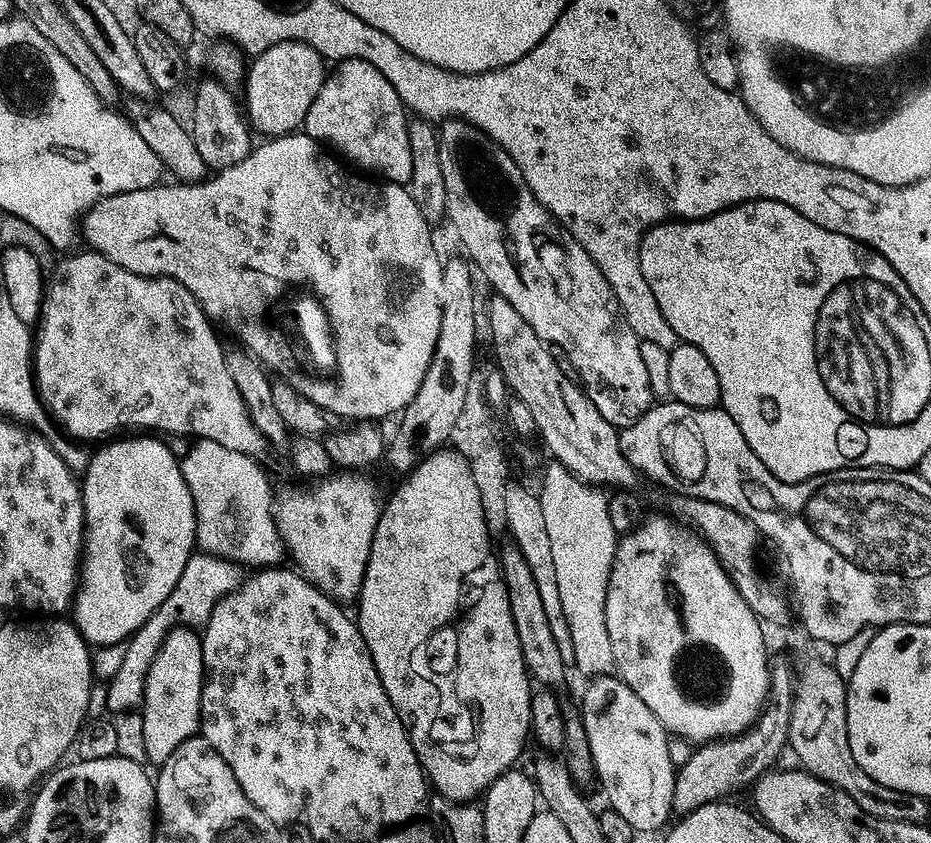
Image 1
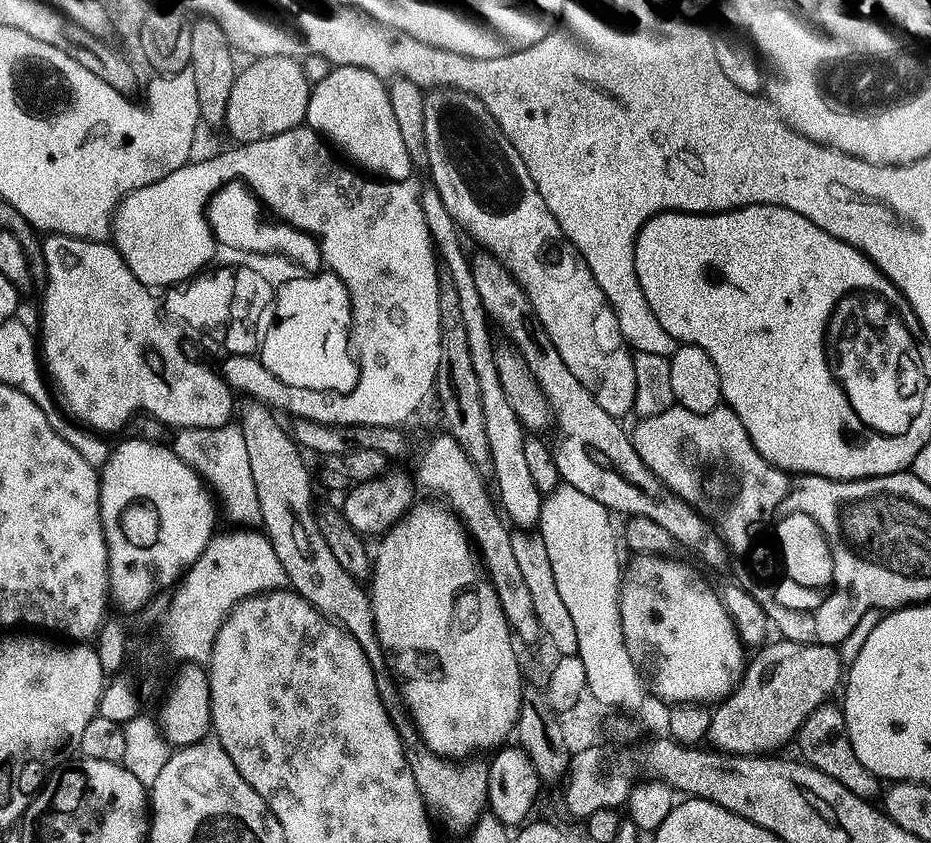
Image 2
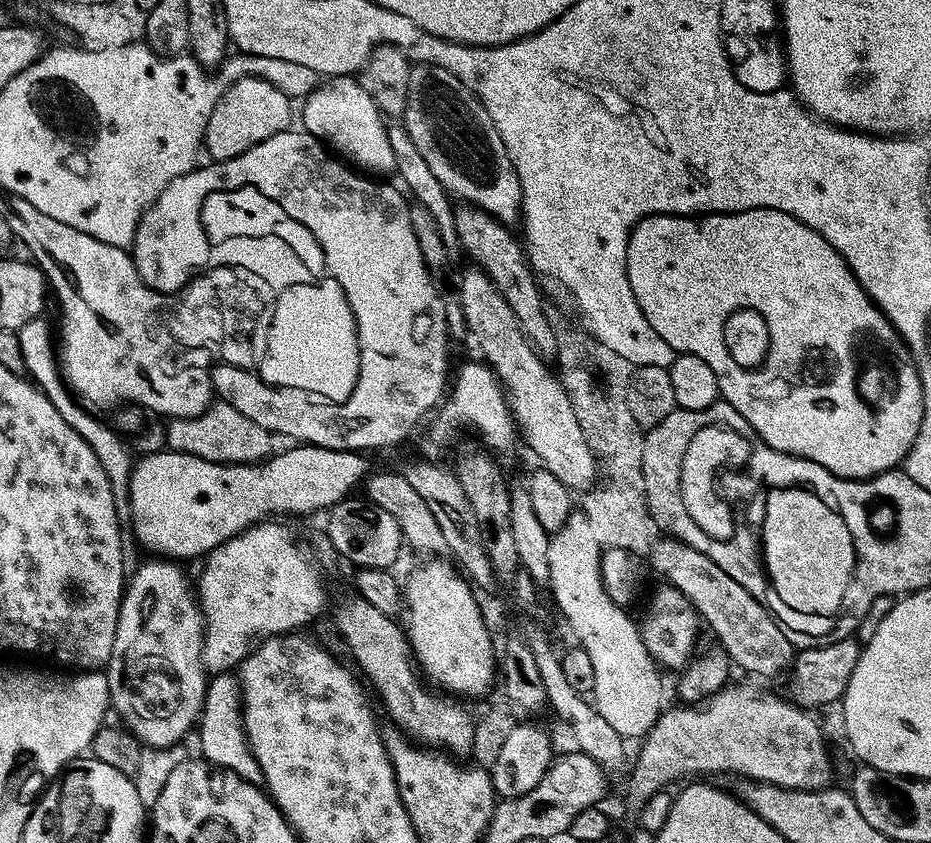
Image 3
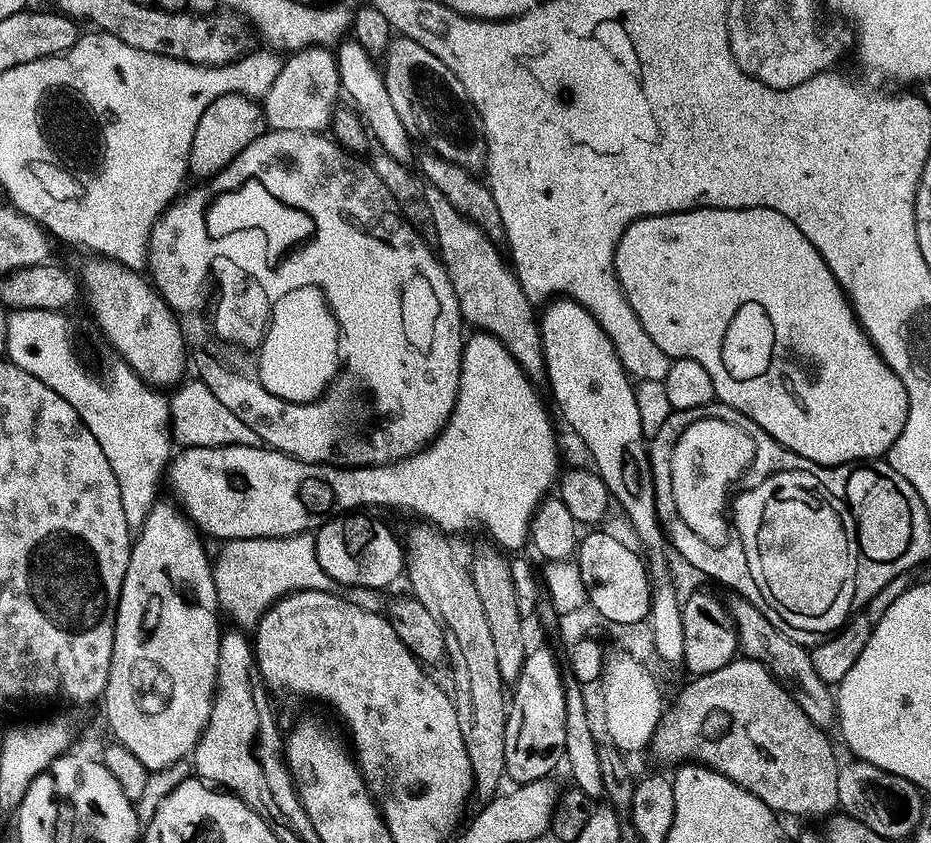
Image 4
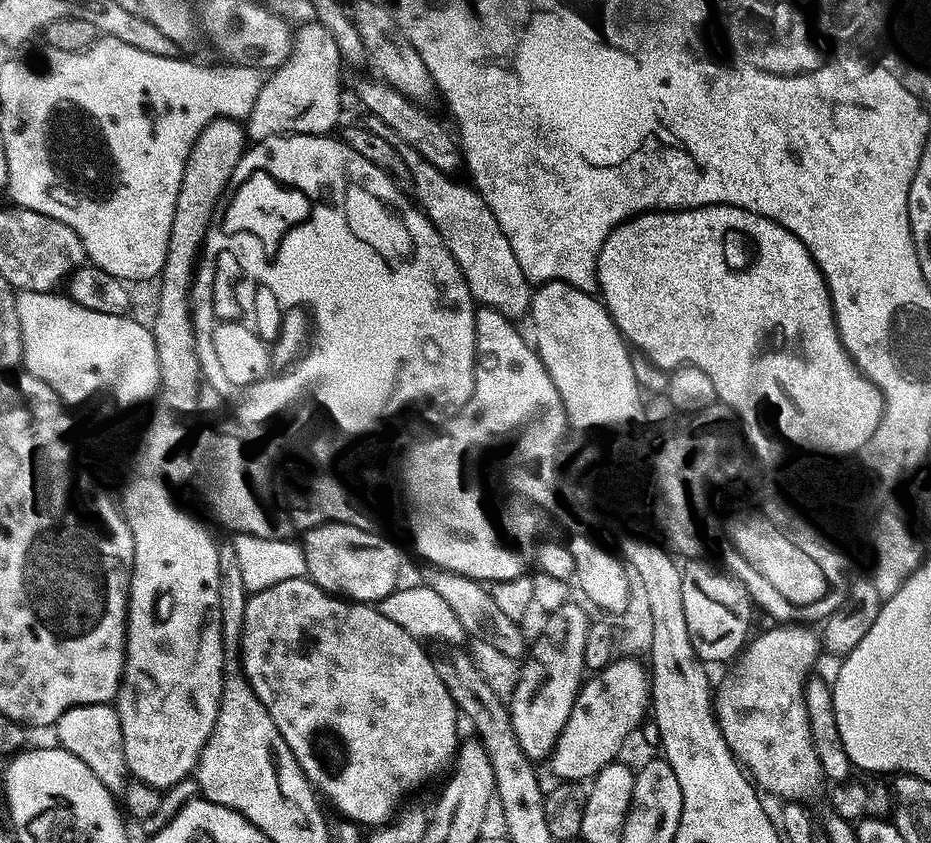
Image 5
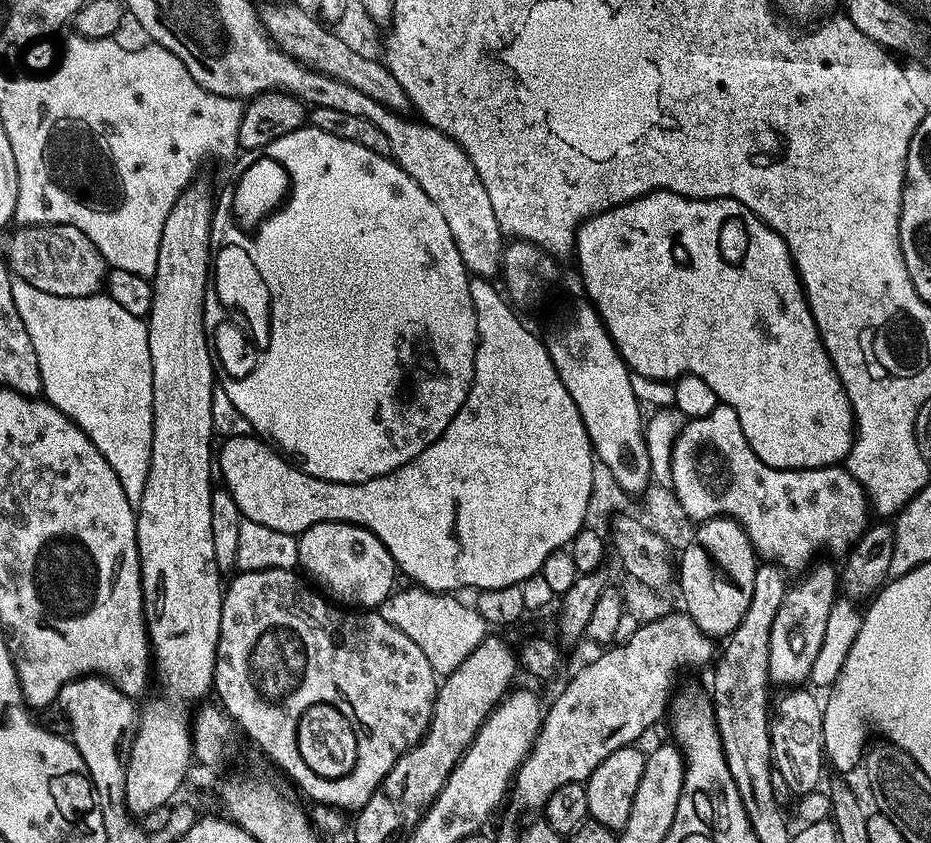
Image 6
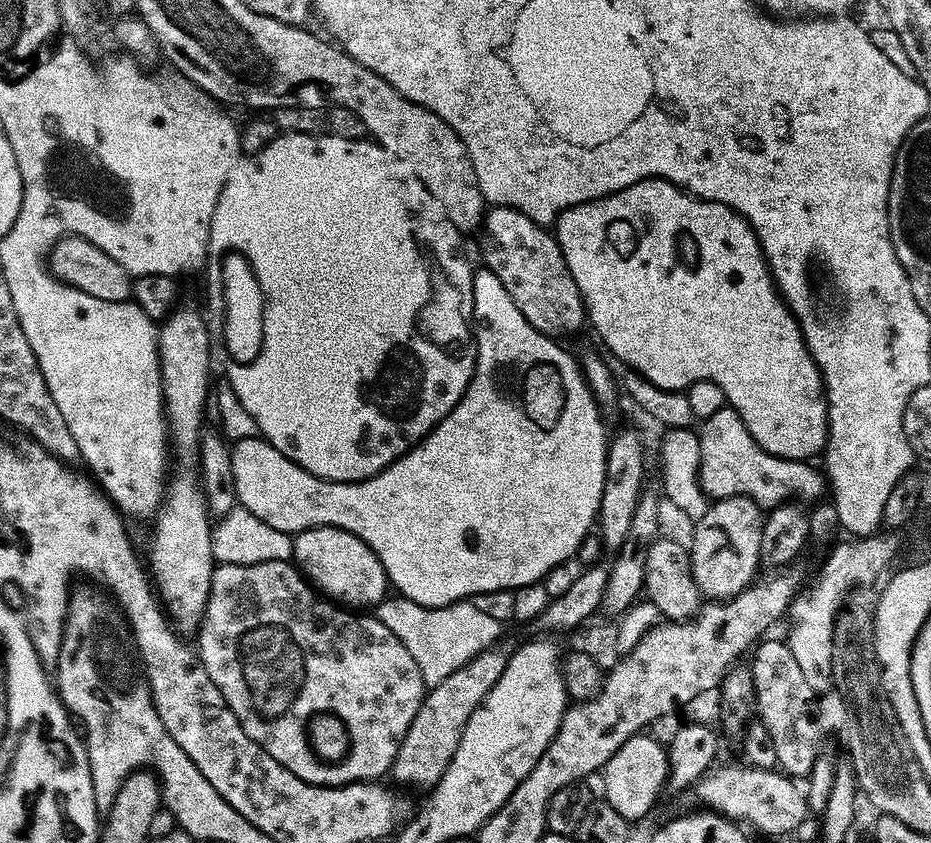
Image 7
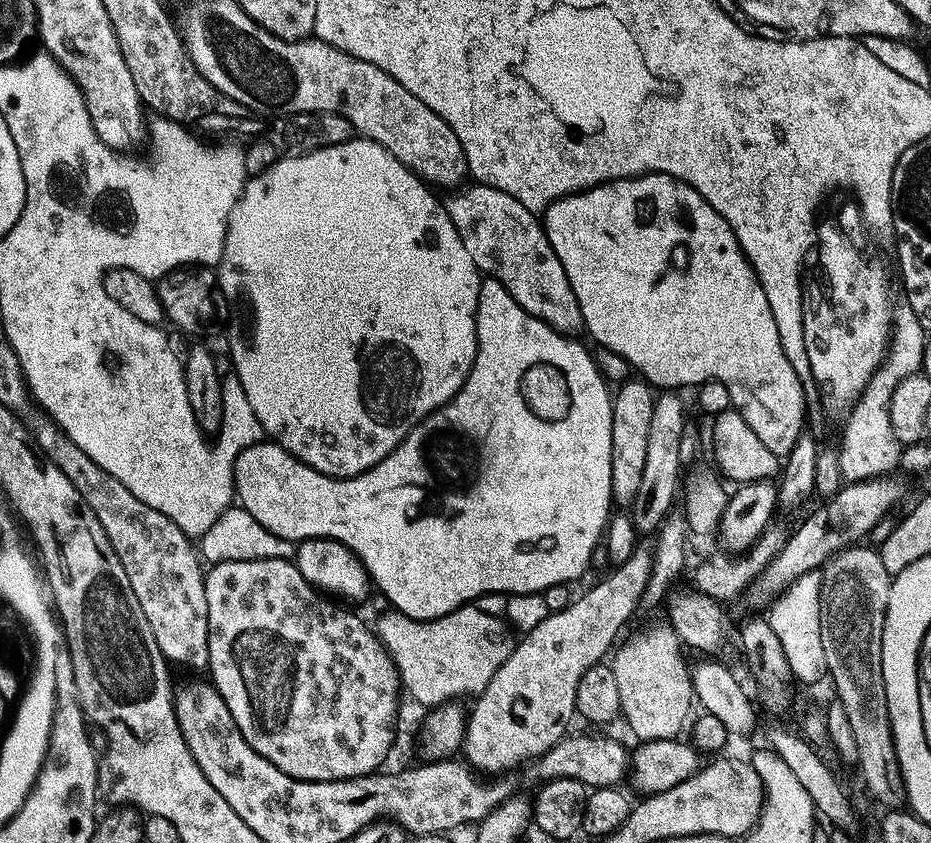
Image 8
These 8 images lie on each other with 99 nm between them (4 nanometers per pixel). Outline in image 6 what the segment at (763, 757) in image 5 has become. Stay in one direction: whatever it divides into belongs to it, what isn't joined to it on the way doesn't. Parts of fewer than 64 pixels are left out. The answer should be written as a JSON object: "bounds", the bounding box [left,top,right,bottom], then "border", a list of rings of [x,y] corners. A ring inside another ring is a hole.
{"bounds":[768,560,838,685],"border":[[[819,560],[807,569],[809,572],[793,588],[791,585],[785,591],[782,606],[778,606],[778,614],[770,630],[768,675],[773,685],[803,685],[809,679],[811,667],[822,648],[827,619],[830,618],[833,604],[838,600],[838,568],[828,560]]]}

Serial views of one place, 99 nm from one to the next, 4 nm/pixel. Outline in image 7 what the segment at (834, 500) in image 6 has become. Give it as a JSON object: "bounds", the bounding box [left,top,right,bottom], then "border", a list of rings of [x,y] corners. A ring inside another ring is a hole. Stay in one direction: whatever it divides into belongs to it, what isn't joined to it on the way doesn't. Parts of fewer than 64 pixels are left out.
{"bounds":[698,406,821,510],"border":[[[726,406],[722,410],[718,410],[718,414],[710,414],[710,418],[706,418],[699,425],[698,431],[700,434],[700,485],[704,495],[713,501],[728,499],[731,496],[745,496],[759,504],[762,509],[771,510],[776,505],[791,501],[793,498],[800,502],[805,502],[804,500],[816,502],[821,499],[818,489],[806,490],[800,483],[806,478],[815,476],[816,472],[811,468],[813,465],[803,460],[778,458],[774,454],[762,450],[762,446],[758,446],[758,442],[754,442],[750,430],[746,430],[742,418],[738,418],[738,414],[732,408]]]}

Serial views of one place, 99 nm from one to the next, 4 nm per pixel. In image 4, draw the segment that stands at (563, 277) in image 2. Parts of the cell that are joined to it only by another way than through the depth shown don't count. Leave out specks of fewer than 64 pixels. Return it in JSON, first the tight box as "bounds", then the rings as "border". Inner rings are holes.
{"bounds":[382,35,488,170],"border":[[[402,35],[390,40],[388,51],[382,56],[382,68],[391,104],[413,141],[421,140],[427,151],[462,168],[477,170],[485,167],[488,148],[484,144],[480,115],[468,101],[466,86],[454,78],[449,68],[438,62],[426,46]]]}

